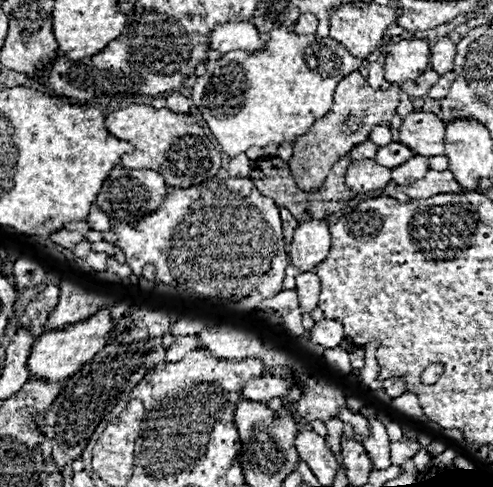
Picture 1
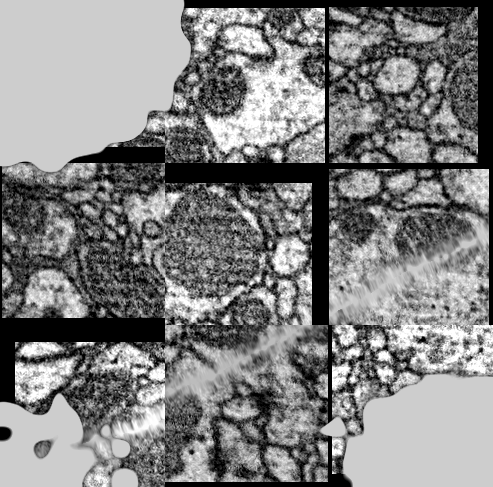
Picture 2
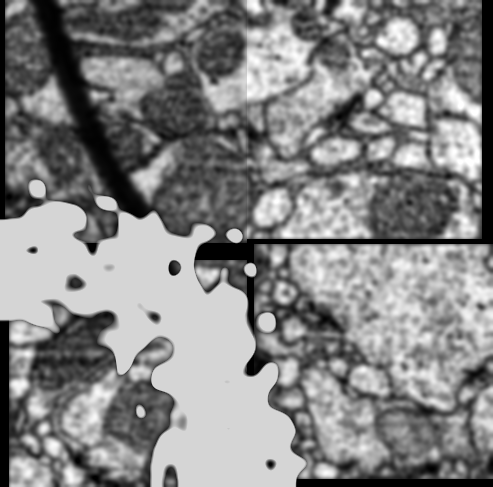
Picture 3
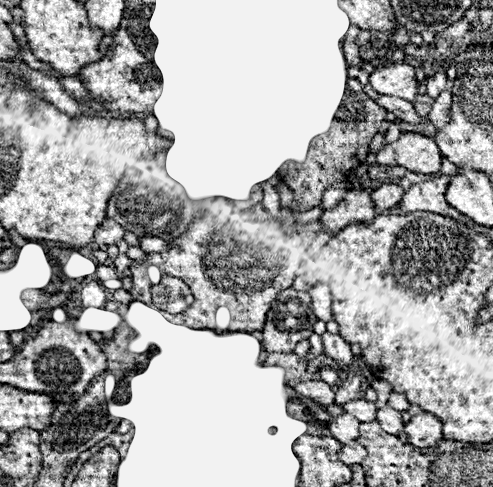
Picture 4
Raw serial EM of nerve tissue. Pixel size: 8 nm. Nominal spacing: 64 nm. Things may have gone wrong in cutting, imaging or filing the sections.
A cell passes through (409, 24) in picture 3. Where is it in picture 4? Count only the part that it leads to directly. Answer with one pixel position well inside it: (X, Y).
(399, 80)

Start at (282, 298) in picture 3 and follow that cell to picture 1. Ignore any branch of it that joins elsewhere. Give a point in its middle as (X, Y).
(325, 333)

